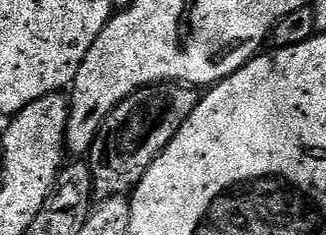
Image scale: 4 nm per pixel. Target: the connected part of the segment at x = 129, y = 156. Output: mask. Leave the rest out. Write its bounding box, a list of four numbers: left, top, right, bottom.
[88,82,200,199]

